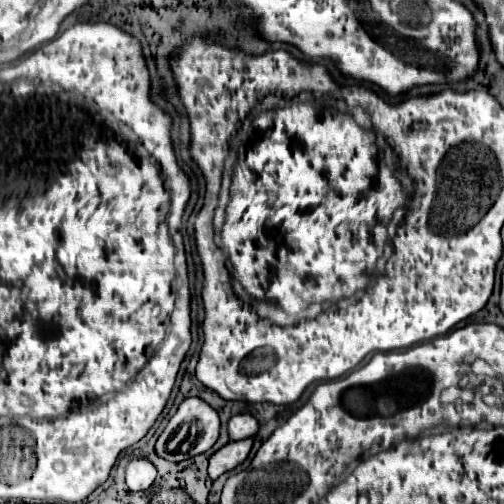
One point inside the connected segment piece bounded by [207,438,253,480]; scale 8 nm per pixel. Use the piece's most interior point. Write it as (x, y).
(232, 454)

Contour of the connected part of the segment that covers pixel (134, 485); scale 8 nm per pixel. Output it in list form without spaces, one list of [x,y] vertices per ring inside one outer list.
[[[131,460],[125,468],[125,482],[129,490],[147,490],[157,476],[155,466],[149,460]]]

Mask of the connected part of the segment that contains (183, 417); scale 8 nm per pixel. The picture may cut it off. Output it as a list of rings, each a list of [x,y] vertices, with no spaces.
[[[185,398],[181,402],[181,406],[177,408],[177,412],[173,414],[173,418],[169,420],[169,424],[165,426],[165,430],[159,434],[157,442],[155,442],[155,452],[159,458],[165,458],[169,462],[181,462],[181,460],[189,460],[197,454],[207,452],[217,436],[219,436],[219,416],[217,412],[205,404],[199,398]]]

